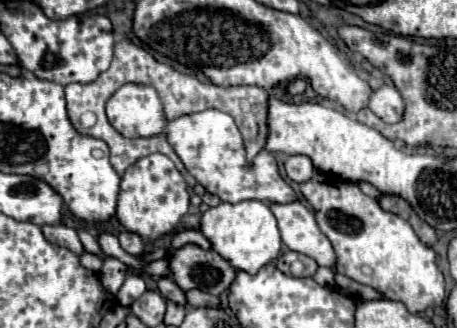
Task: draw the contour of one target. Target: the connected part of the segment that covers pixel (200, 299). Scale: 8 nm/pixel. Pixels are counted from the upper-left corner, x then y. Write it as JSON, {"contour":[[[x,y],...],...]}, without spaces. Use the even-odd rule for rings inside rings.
{"contour":[[[188,291],[186,299],[188,299],[190,307],[210,307],[210,305],[220,307],[220,299],[210,293],[204,293],[204,291]]]}

